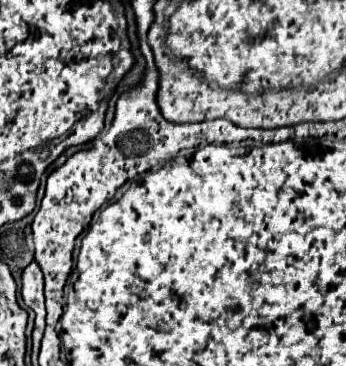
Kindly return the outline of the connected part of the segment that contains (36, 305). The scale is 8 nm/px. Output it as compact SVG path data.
M32 261L24 271L22 271L22 287L20 287L20 295L26 303L26 307L30 307L36 313L36 321L34 321L34 331L32 331L32 343L38 347L42 333L44 333L44 293L42 293L44 281L42 281L42 271L40 265L36 261Z

